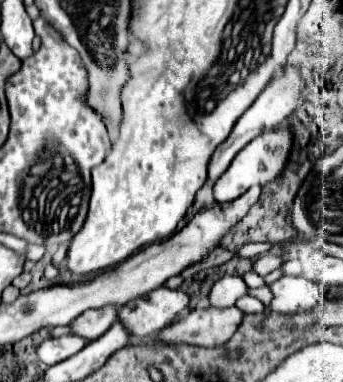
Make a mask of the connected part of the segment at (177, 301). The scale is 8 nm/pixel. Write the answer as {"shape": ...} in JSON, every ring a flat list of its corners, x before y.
{"shape":[[161,286,141,298,121,306,119,320,133,336,149,338,163,330,179,312,189,306,189,294]]}

